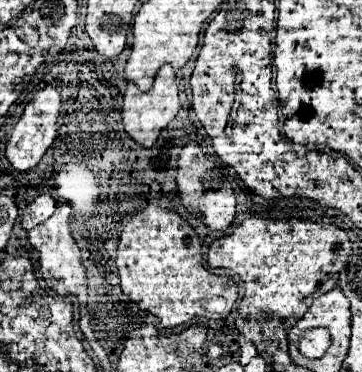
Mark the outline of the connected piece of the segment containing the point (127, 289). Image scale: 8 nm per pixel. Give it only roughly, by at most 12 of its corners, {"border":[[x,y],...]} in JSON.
{"border":[[157,204],[117,246],[121,290],[163,328],[225,320],[233,278],[193,226]]}

